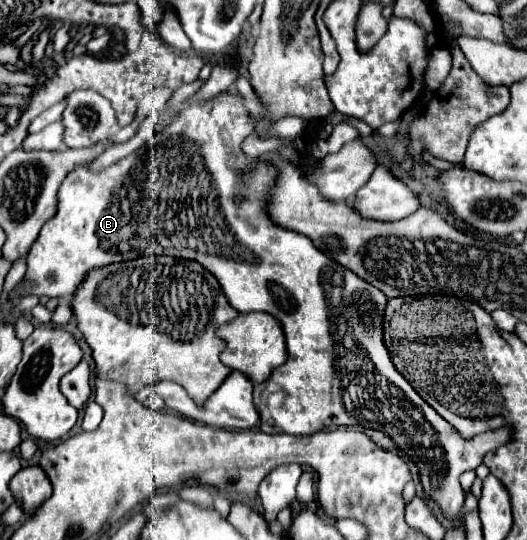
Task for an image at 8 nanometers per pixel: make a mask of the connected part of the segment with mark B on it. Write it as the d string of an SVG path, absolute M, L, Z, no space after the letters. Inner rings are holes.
M221 93L207 103L191 105L173 121L173 125L161 133L155 133L141 149L137 149L137 153L131 153L101 171L93 171L91 163L83 163L69 171L57 193L59 205L55 217L43 225L43 231L31 245L27 255L27 273L23 277L25 287L17 299L35 295L38 298L57 297L67 301L77 285L85 279L87 271L107 263L137 259L141 255L195 259L199 265L211 271L215 279L219 279L219 285L223 287L223 293L233 309L241 313L271 313L285 327L289 359L269 375L267 383L281 385L287 397L279 405L269 403L263 407L259 405L259 393L263 391L265 383L255 385L255 403L261 415L259 429L263 433L313 435L329 427L357 425L363 429L381 431L389 435L397 443L397 449L409 455L417 465L425 497L439 507L447 521L455 521L465 499L465 491L459 485L459 475L467 469L477 469L483 463L487 451L509 443L511 427L503 425L495 431L477 435L475 439L463 439L463 435L459 435L451 423L447 423L435 413L433 407L419 399L407 379L395 371L389 351L383 345L381 321L387 297L349 269L327 259L305 235L299 235L297 231L283 231L283 227L271 223L271 217L267 211L263 211L267 187L275 183L275 167L267 167L267 163L255 163L255 159L243 155L241 143L251 131L249 126L255 126L255 120L249 116L243 99L231 93ZM243 188L247 190L248 198L237 203L235 197Z

